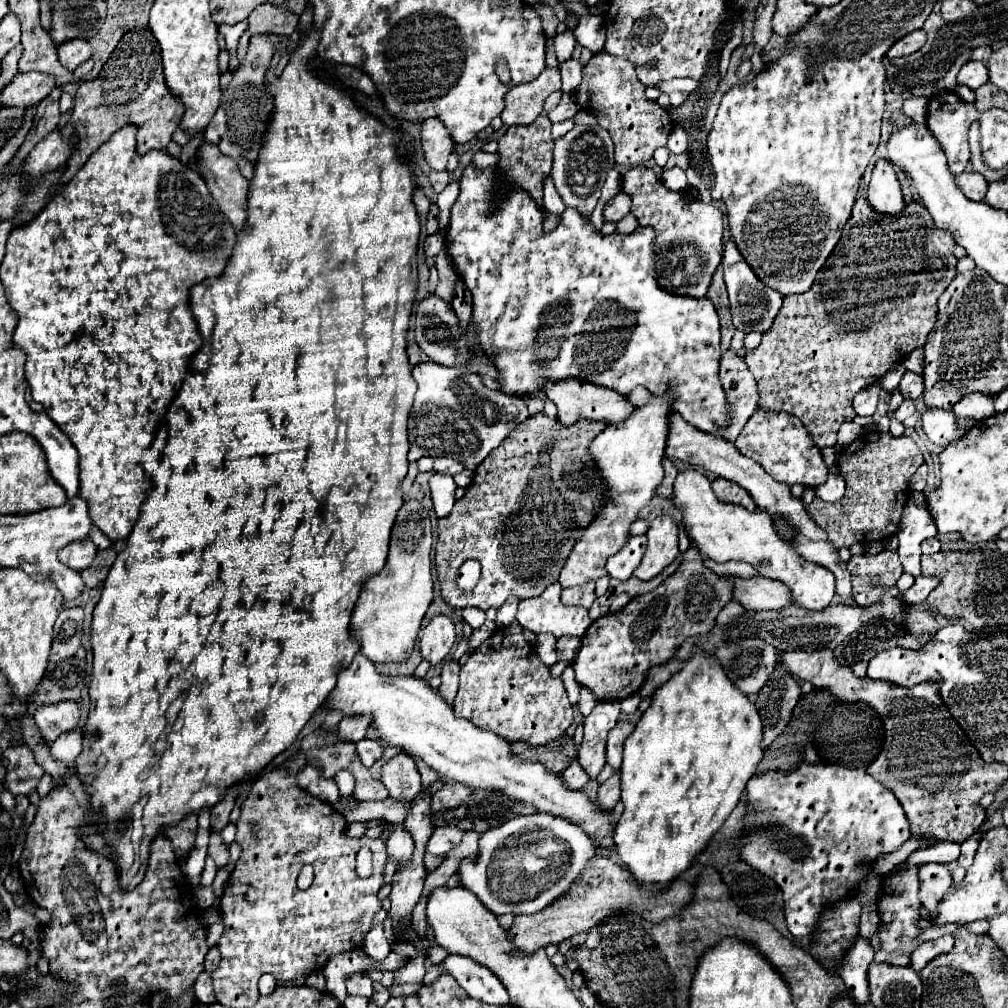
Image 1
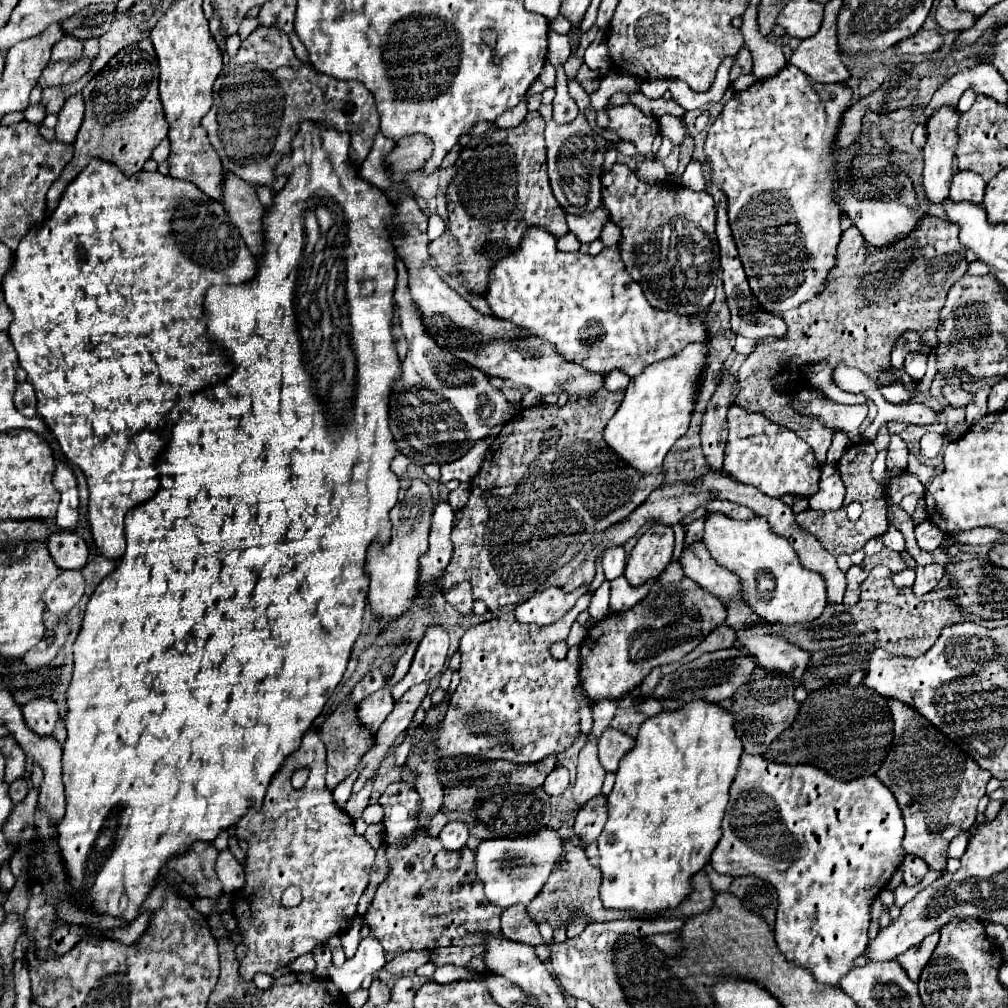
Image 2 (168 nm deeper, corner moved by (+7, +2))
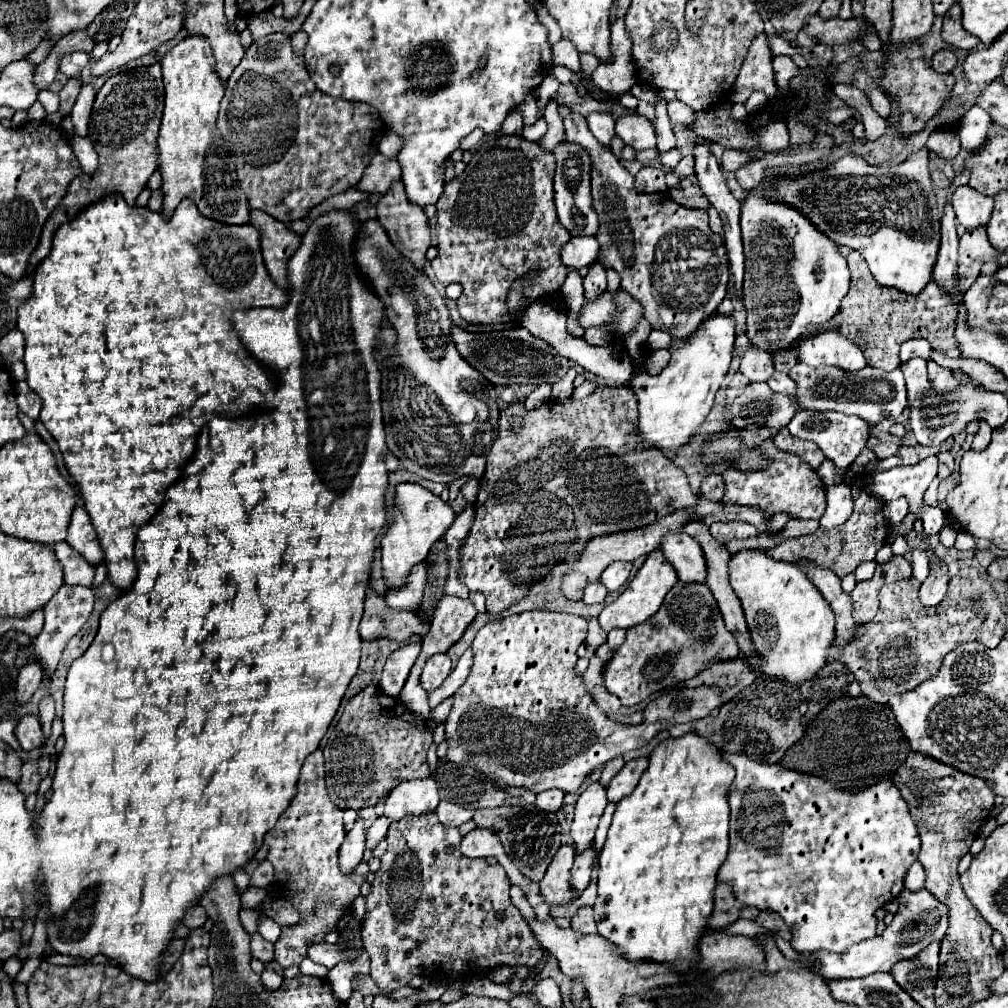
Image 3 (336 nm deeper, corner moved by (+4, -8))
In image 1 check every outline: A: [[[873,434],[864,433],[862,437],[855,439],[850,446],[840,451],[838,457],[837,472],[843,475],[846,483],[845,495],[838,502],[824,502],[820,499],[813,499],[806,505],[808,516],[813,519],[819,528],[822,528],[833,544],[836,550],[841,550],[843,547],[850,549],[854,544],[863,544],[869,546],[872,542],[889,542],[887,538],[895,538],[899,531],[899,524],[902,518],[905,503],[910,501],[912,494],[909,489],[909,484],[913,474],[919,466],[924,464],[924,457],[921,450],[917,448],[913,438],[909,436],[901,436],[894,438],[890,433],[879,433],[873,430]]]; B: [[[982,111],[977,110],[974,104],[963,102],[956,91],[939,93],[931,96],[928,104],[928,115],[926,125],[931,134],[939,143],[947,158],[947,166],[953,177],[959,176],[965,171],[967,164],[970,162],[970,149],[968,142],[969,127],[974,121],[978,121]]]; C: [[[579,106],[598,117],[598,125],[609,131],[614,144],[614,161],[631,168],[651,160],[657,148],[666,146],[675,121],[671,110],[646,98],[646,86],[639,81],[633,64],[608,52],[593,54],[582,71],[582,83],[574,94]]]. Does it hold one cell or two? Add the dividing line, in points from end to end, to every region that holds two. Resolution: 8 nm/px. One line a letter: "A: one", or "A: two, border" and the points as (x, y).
A: one
B: one
C: one

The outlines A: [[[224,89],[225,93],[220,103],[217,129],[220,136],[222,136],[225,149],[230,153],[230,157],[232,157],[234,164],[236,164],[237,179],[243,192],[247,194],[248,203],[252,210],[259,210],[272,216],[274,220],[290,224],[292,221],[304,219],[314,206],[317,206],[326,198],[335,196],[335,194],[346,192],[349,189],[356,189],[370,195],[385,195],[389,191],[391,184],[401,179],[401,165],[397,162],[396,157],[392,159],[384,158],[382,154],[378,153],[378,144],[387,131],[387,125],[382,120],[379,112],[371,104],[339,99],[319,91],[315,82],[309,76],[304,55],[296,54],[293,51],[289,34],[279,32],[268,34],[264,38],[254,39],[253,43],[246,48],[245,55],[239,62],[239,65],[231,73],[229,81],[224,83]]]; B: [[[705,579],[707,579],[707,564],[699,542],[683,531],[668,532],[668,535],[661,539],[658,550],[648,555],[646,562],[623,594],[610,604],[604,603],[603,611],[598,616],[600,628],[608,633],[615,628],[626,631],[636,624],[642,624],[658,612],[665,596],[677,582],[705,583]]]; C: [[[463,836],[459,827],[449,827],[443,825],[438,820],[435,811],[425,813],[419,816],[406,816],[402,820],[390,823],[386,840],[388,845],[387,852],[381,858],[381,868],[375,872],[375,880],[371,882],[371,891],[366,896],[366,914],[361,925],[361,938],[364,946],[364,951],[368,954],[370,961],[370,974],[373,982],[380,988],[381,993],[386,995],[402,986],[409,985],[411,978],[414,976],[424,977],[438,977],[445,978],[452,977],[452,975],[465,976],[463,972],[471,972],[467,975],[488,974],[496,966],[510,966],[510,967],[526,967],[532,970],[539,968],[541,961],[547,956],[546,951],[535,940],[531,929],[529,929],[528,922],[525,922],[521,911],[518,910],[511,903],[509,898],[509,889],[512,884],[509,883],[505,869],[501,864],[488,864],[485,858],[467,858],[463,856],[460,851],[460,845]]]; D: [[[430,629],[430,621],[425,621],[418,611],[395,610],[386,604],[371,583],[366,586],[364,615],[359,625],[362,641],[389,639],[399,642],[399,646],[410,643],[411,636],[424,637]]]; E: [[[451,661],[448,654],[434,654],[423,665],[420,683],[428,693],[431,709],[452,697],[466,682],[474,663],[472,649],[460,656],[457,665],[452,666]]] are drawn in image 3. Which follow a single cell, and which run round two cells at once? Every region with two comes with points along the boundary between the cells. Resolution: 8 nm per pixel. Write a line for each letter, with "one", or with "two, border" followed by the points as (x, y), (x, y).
A: two, border (378, 153), (366, 165), (354, 188)
B: two, border (658, 550), (663, 553), (664, 557), (674, 567), (680, 580)
C: one
D: one
E: two, border (453, 666), (443, 683), (428, 693)

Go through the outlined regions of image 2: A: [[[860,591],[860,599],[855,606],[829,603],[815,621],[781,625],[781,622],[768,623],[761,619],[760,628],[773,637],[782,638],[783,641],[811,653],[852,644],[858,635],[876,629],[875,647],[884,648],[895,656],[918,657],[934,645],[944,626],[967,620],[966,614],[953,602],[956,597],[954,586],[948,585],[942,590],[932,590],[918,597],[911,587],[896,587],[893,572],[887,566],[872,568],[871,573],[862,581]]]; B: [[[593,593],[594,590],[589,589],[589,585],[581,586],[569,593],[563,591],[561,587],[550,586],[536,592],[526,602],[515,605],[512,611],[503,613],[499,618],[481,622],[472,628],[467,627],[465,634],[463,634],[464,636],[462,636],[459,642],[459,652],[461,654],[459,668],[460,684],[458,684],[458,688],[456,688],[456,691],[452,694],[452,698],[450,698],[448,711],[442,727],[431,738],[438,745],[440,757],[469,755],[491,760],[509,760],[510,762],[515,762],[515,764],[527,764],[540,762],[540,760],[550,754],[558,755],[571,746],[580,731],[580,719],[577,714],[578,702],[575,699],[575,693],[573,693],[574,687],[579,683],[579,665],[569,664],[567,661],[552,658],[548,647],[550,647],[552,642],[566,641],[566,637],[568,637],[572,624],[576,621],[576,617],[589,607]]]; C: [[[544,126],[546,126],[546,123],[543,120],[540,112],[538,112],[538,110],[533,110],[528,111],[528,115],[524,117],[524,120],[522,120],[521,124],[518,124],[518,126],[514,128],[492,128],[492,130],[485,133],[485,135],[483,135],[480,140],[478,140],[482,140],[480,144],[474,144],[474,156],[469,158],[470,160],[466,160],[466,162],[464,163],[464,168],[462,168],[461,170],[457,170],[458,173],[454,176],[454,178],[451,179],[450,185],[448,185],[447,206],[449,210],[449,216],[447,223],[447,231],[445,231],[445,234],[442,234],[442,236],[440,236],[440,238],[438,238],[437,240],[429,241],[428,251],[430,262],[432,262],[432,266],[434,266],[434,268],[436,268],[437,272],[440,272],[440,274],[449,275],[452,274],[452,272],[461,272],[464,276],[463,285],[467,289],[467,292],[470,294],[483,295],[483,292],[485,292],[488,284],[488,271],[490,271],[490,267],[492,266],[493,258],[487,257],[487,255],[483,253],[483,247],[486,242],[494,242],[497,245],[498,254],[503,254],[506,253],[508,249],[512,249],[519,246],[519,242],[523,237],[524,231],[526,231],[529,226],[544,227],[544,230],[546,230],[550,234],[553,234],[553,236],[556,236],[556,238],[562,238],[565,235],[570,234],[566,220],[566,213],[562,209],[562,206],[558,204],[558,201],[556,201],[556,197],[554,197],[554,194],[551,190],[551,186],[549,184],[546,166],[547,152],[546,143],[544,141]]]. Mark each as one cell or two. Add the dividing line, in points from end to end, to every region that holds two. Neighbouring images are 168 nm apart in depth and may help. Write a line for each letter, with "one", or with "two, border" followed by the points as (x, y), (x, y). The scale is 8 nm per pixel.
A: one
B: two, border (588, 588), (562, 617), (548, 625), (522, 623), (515, 618), (512, 610)
C: one

